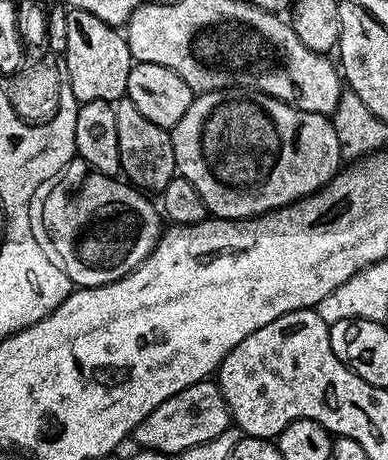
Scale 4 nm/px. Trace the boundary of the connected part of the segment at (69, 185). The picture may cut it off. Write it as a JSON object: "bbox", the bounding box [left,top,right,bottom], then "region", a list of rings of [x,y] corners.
{"bbox":[43,160,161,287],"region":[[[72,160],[71,163],[67,165],[67,169],[50,183],[49,189],[51,189],[51,191],[48,192],[47,199],[43,202],[43,226],[51,236],[52,247],[50,246],[50,249],[57,255],[63,270],[69,276],[71,283],[76,287],[104,286],[113,280],[121,280],[129,272],[136,270],[137,267],[150,256],[155,245],[159,243],[159,235],[161,233],[161,225],[159,226],[159,222],[161,223],[161,214],[157,209],[156,203],[154,206],[154,204],[147,199],[150,197],[148,197],[144,191],[128,184],[126,181],[120,180],[118,177],[109,174],[99,174],[96,170],[91,169],[86,162],[82,160]]]}

